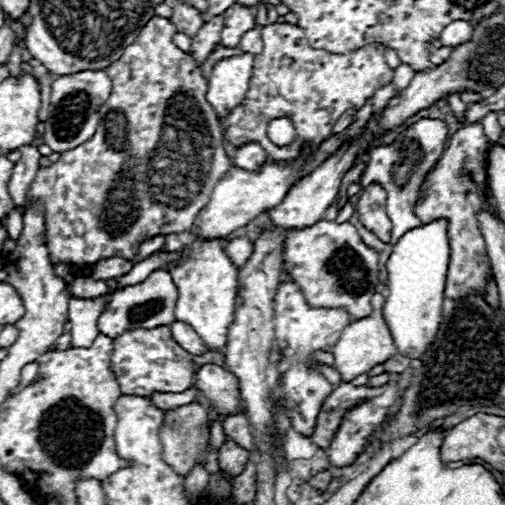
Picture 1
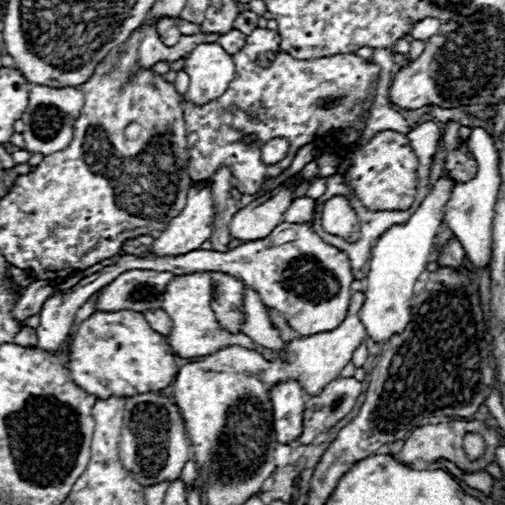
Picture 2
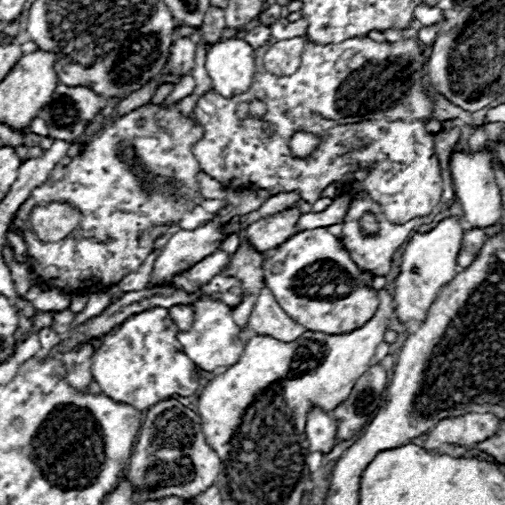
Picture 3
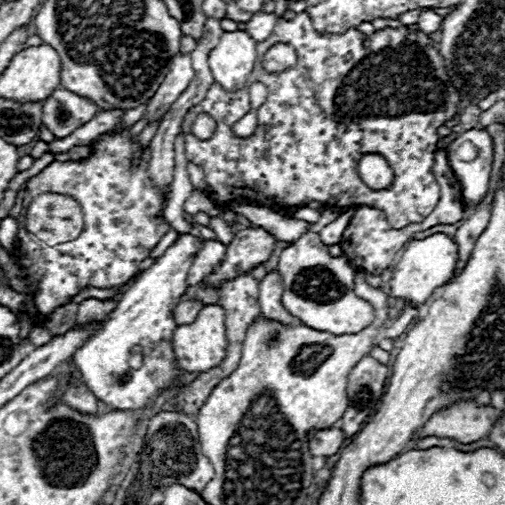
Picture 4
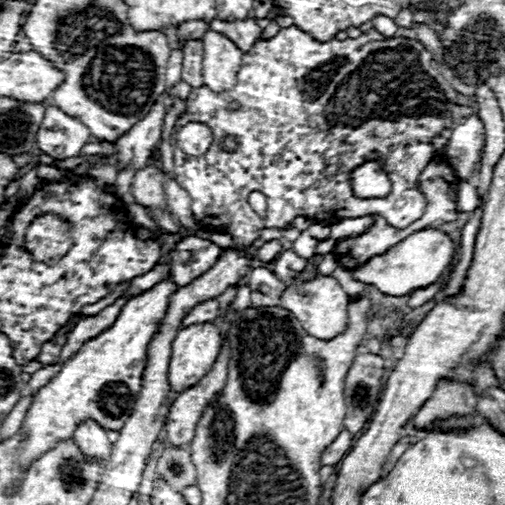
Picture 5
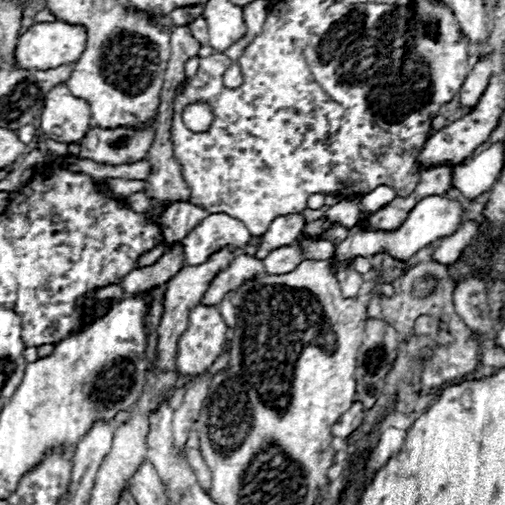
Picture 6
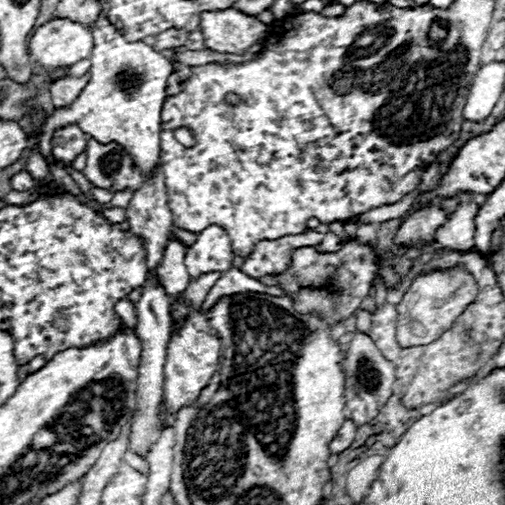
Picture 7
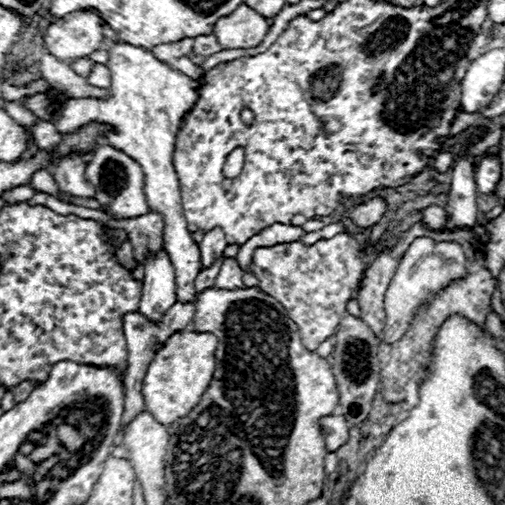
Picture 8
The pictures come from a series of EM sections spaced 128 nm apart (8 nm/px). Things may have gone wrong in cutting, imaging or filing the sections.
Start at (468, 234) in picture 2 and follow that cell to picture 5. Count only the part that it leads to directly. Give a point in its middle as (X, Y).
(463, 150)

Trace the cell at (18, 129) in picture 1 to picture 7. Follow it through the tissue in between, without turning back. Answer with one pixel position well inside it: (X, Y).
(61, 43)

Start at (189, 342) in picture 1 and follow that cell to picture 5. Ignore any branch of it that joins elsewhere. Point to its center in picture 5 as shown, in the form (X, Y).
(208, 311)

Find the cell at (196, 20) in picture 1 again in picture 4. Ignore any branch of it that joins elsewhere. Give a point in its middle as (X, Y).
(181, 73)

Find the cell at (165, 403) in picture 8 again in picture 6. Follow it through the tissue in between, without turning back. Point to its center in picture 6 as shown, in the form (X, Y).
(200, 345)

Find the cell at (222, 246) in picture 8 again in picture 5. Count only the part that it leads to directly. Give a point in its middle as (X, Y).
(193, 256)

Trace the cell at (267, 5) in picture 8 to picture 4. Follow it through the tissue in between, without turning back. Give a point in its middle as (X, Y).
(261, 28)

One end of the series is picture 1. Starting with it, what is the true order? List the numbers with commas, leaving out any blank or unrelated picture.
1, 2, 3, 4, 5, 6, 7, 8

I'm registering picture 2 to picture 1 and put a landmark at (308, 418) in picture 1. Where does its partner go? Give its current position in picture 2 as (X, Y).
(282, 415)

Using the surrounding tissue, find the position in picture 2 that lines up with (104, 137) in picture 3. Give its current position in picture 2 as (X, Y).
(82, 141)

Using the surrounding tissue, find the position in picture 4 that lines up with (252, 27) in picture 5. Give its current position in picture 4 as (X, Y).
(264, 12)

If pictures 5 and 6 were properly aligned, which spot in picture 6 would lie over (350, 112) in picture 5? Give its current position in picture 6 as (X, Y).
(358, 78)

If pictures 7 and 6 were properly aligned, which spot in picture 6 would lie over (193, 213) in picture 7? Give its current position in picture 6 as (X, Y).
(199, 199)

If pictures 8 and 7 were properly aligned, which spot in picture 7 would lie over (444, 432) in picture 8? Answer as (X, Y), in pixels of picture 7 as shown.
(451, 434)

